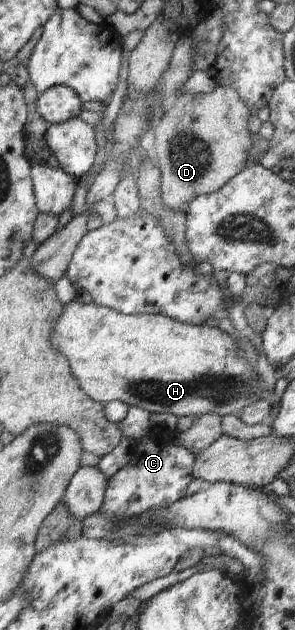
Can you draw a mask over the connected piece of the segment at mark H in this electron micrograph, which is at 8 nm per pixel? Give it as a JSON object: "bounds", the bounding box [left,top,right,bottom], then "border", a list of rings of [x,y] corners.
{"bounds":[51,299,270,418],"border":[[[76,299],[63,307],[59,318],[53,324],[51,333],[51,342],[53,346],[61,351],[63,356],[66,356],[67,362],[71,367],[71,372],[74,374],[79,386],[90,396],[90,399],[103,403],[104,405],[110,401],[122,401],[129,406],[134,406],[147,412],[154,414],[172,414],[177,418],[182,415],[188,415],[192,418],[203,416],[204,414],[216,414],[222,416],[240,416],[243,409],[262,399],[270,398],[270,392],[267,390],[264,382],[258,378],[256,368],[245,358],[242,348],[238,342],[226,332],[223,332],[218,327],[195,326],[185,323],[180,323],[175,319],[169,318],[162,314],[123,314],[119,311],[99,306],[98,304],[81,304]]]}

